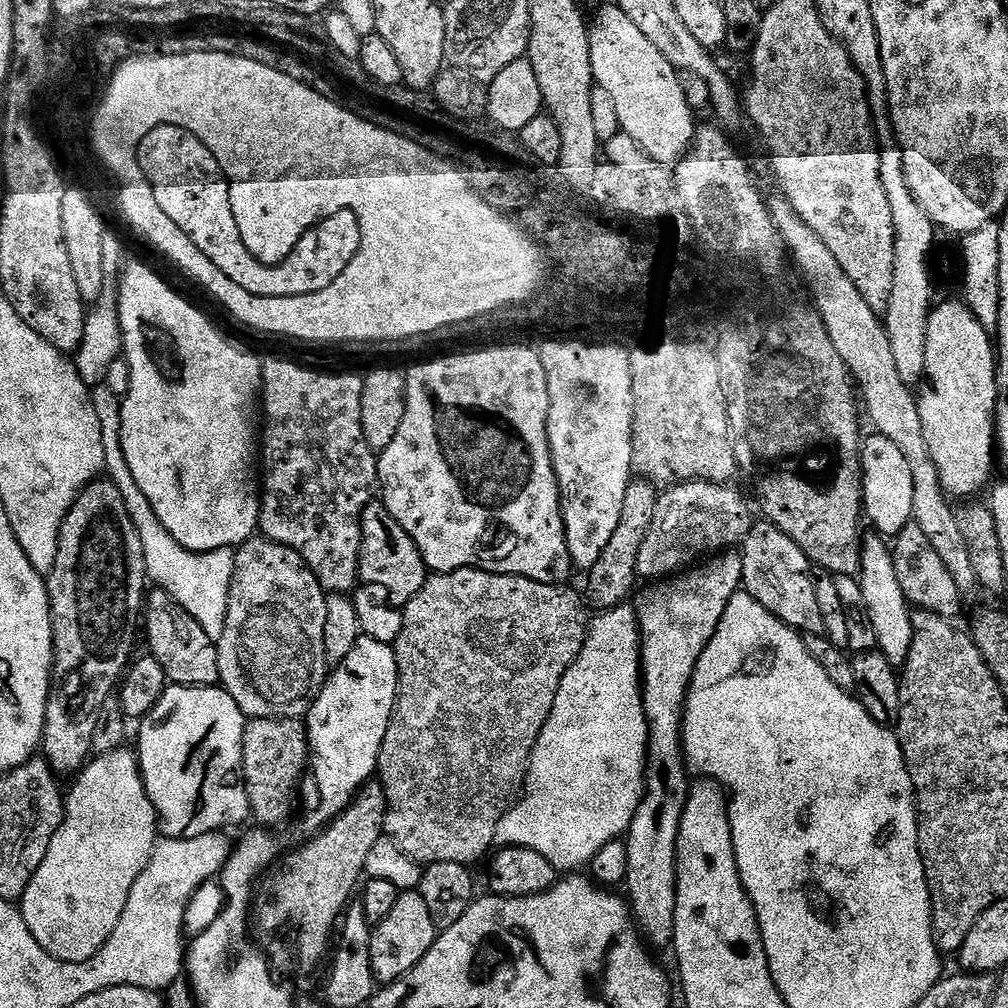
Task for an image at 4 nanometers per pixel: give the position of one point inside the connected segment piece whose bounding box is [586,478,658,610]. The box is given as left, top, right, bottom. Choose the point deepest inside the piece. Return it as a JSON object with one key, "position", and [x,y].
{"position":[610,580]}

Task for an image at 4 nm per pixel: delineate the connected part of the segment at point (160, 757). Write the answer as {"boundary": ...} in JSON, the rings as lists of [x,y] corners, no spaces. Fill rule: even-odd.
{"boundary":[[[170,686],[162,698],[139,721],[140,748],[138,759],[140,773],[146,786],[146,794],[156,808],[159,827],[163,835],[170,840],[198,838],[202,834],[224,832],[244,819],[249,819],[248,795],[244,785],[244,763],[242,746],[244,745],[244,711],[230,698],[223,687],[181,688]]]}

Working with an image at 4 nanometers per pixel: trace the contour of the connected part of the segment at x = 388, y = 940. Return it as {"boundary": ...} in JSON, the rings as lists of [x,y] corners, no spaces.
{"boundary":[[[401,891],[398,903],[394,905],[391,914],[372,929],[370,958],[377,981],[385,985],[401,980],[411,968],[418,966],[418,962],[422,962],[430,946],[434,946],[437,935],[434,918],[430,918],[430,910],[426,907],[420,891]]]}

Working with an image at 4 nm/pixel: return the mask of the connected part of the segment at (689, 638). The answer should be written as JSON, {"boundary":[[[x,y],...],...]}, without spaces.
{"boundary":[[[725,550],[695,566],[662,580],[649,583],[634,600],[636,615],[640,622],[640,675],[644,697],[644,719],[648,730],[648,770],[644,800],[634,814],[634,822],[623,839],[607,843],[592,859],[591,877],[600,885],[616,888],[628,875],[627,899],[633,917],[649,945],[671,945],[674,934],[674,910],[676,909],[676,843],[682,822],[684,807],[688,801],[690,769],[684,758],[684,706],[688,703],[688,690],[692,686],[692,675],[698,666],[698,658],[706,650],[718,622],[734,593],[741,591],[742,558],[736,550]]]}

